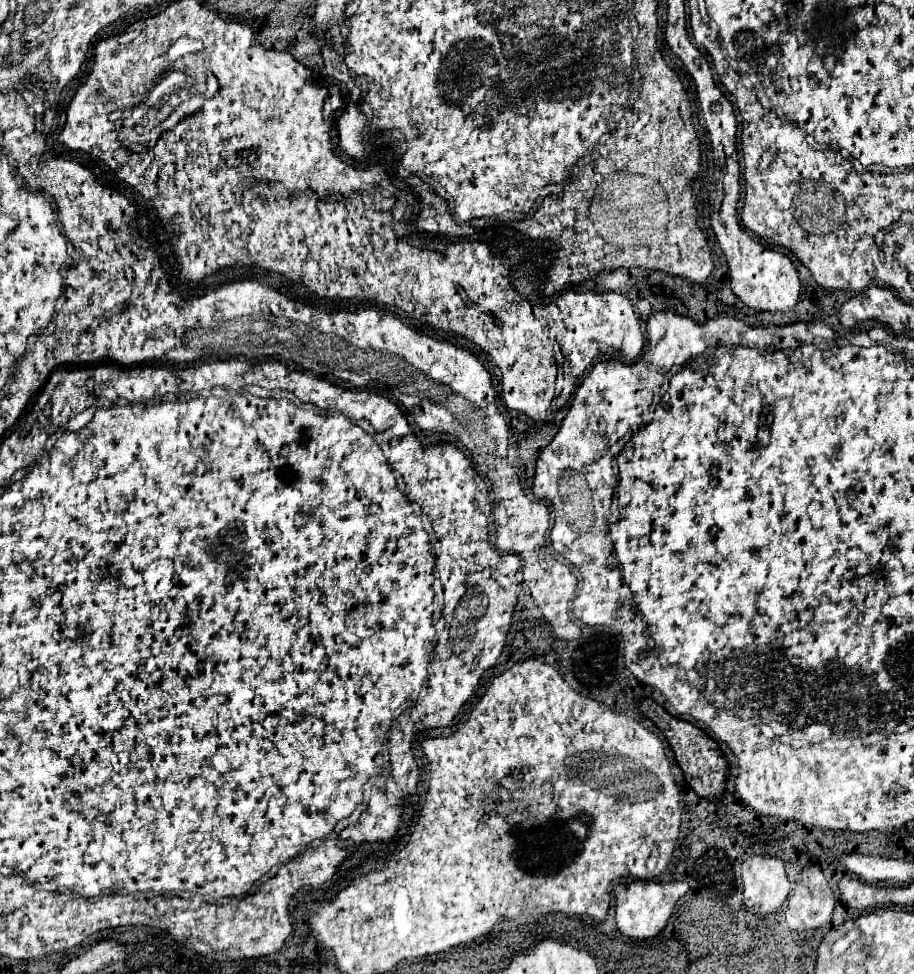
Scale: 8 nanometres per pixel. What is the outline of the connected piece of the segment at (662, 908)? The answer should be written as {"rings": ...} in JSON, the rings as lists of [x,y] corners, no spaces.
{"rings":[[[636,880],[630,885],[616,885],[616,925],[618,931],[630,939],[652,939],[656,937],[668,923],[676,903],[688,891],[688,883],[670,881],[670,883],[654,883],[654,880]]]}

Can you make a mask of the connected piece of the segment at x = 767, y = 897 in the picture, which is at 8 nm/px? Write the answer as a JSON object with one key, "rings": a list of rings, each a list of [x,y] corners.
{"rings":[[[752,855],[742,863],[742,883],[744,905],[760,919],[776,913],[790,893],[782,861],[768,855]]]}

